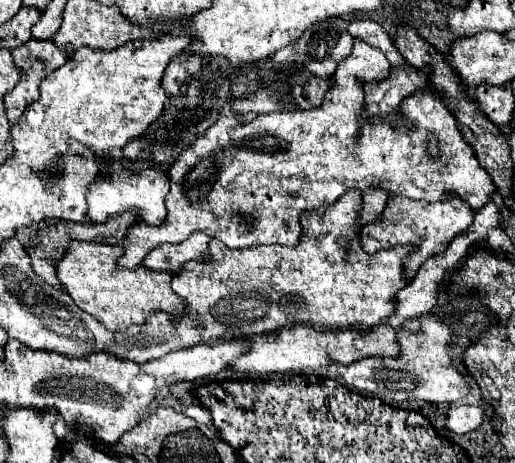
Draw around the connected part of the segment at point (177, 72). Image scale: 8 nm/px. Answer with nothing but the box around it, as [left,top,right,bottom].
[163,58,201,98]

